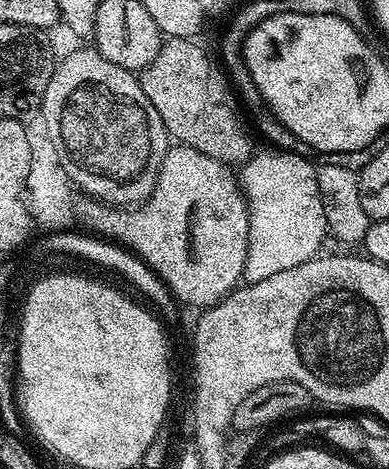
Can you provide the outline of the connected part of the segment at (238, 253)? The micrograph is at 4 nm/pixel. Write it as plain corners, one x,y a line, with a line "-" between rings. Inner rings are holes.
176,143
168,147
155,189
150,199
142,204
112,206
94,198
83,199
87,200
79,200
74,205
78,223
83,223
82,227
88,233
112,241
139,257
167,285
180,305
192,304
198,310
206,310
230,296
243,280
251,215
238,175
228,165
217,162
217,158
209,158
209,154
201,154
185,144

